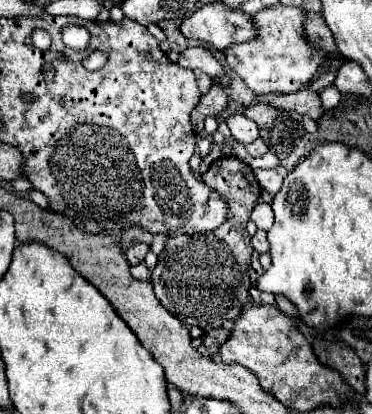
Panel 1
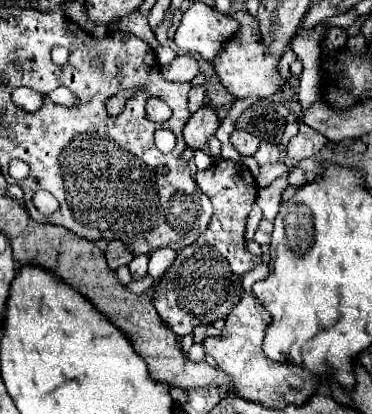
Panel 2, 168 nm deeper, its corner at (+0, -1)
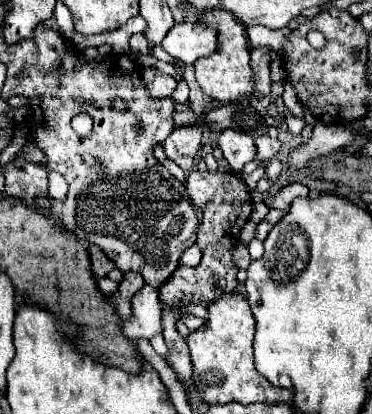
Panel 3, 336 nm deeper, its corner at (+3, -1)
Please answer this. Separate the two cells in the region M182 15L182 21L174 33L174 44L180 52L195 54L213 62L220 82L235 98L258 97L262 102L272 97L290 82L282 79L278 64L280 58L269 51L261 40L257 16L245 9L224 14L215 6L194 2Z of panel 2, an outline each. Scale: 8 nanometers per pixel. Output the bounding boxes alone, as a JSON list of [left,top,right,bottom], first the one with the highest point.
[[174,2,240,62],[213,9,290,102]]

